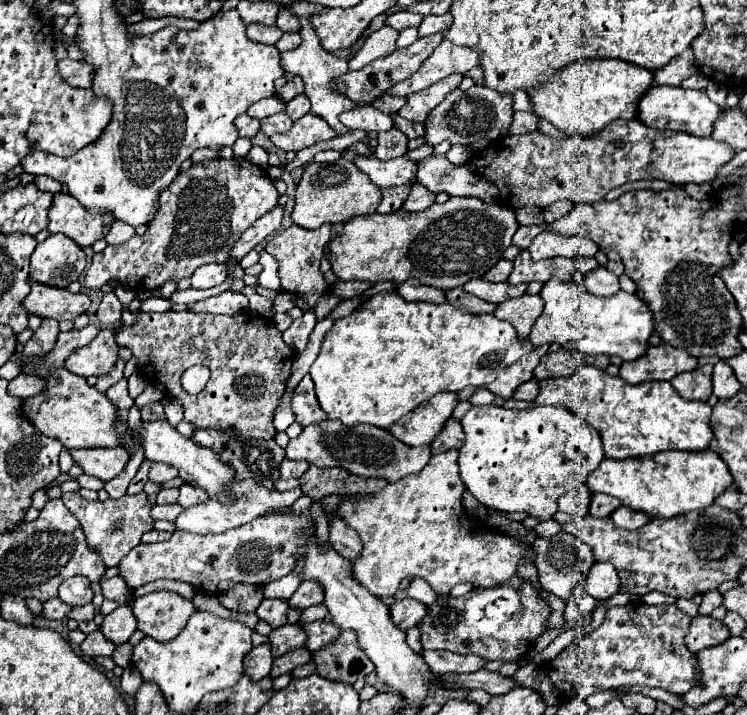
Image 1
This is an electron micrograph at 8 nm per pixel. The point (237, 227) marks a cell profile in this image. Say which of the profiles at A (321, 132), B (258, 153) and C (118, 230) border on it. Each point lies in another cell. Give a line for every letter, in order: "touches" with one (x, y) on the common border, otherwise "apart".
A: apart
B: touches (254, 164)
C: touches (122, 243)

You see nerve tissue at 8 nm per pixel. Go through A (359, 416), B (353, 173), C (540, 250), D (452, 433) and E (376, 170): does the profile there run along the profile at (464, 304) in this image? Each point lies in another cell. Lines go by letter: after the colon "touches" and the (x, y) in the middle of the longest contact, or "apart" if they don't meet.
A: touches (466, 311)
B: apart
C: apart
D: apart
E: apart

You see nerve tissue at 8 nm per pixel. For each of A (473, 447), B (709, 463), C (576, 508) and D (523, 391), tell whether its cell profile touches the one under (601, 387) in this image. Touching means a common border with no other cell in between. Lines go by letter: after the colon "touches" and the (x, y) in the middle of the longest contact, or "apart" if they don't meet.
A: touches (580, 419)
B: touches (656, 453)
C: apart
D: touches (538, 391)

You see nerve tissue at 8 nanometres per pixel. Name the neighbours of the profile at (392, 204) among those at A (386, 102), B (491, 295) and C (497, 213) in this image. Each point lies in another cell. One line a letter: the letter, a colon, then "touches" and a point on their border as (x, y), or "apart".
A: apart
B: apart
C: touches (390, 212)

